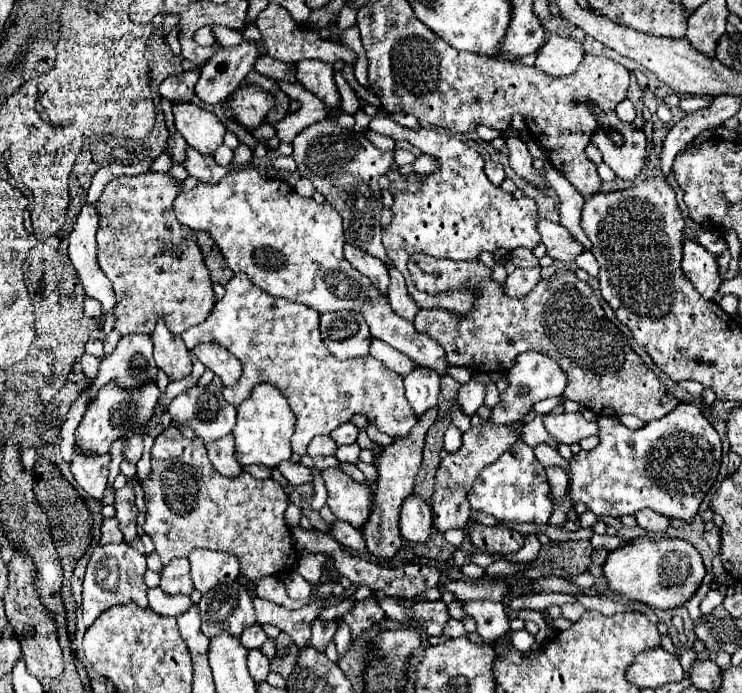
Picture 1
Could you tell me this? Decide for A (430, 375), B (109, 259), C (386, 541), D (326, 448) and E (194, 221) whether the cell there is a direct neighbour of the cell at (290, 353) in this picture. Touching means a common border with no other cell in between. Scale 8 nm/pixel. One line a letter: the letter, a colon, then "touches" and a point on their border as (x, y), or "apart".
A: touches (407, 399)
B: touches (202, 321)
C: touches (409, 430)
D: touches (313, 438)
E: touches (277, 296)

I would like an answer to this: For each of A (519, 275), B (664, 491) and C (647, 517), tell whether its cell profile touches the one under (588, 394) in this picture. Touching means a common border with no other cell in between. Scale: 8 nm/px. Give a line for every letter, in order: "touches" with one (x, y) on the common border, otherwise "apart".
A: touches (519, 297)
B: touches (665, 414)
C: apart

